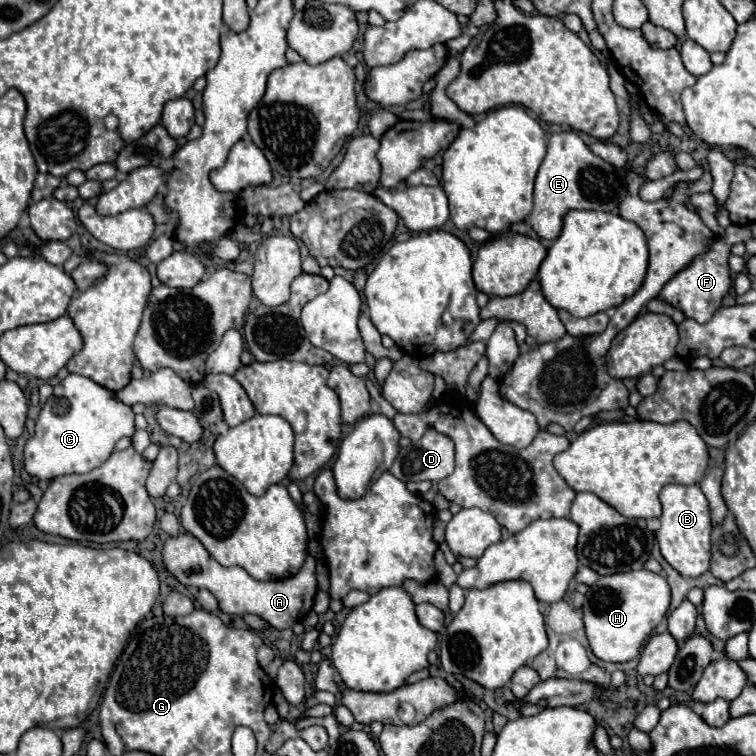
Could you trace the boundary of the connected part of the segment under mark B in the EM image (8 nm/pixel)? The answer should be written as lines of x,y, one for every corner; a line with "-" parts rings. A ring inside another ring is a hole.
669,484
661,490
659,502
663,506
661,528
657,530
657,542
663,558
685,578
697,578
709,570
711,558
711,514
705,494
697,484
679,486

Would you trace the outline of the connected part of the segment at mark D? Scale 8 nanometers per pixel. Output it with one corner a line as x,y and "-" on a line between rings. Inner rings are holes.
425,432
417,442
399,440
399,454
391,466
391,474
403,482
439,482
453,472
455,448
449,436
-
405,456
405,458
403,458

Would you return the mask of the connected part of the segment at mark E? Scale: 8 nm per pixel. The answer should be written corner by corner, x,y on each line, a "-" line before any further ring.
559,132
549,138
547,156
543,158
537,172
533,191
534,208
529,222
539,238
555,240
561,232
563,216
571,208
617,212
617,206
621,204
625,194
627,186
621,174
611,164
595,156
577,132

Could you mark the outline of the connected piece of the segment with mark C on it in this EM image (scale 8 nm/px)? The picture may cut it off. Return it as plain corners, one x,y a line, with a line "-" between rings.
69,374
53,388
51,398
41,408
35,432
23,448
23,466
31,476
45,482
67,474
87,474
113,454
119,438
133,436
133,418
131,406
121,404
113,392
81,374

